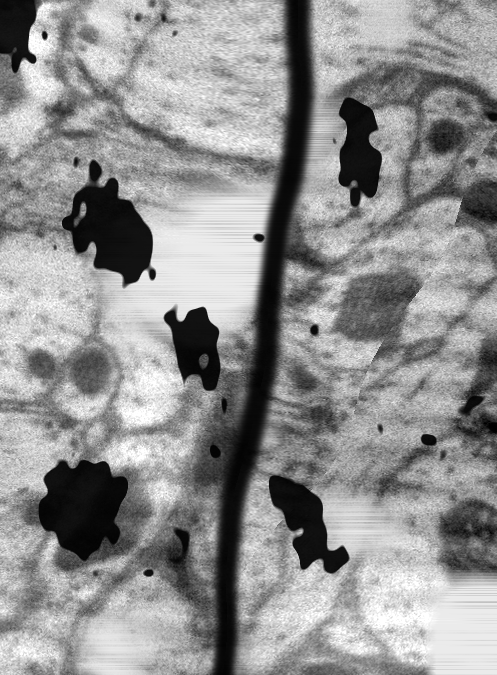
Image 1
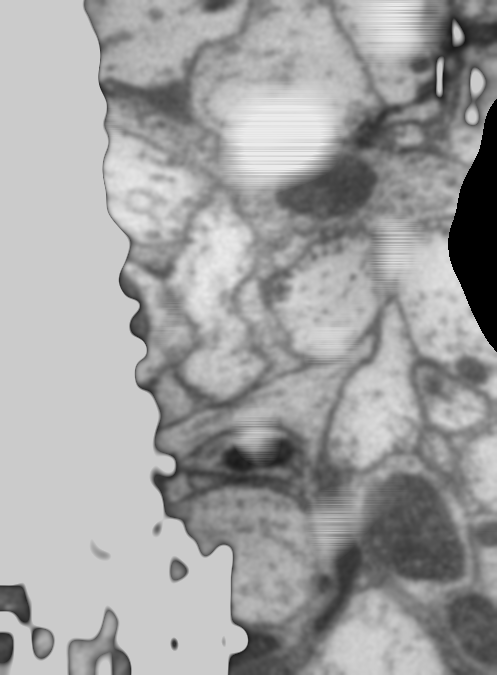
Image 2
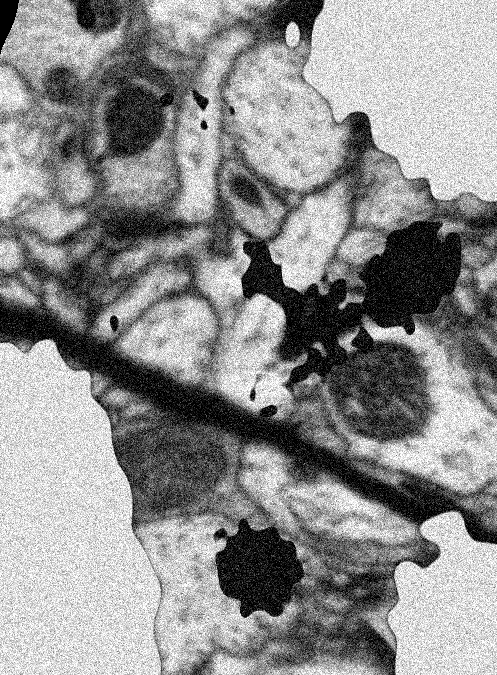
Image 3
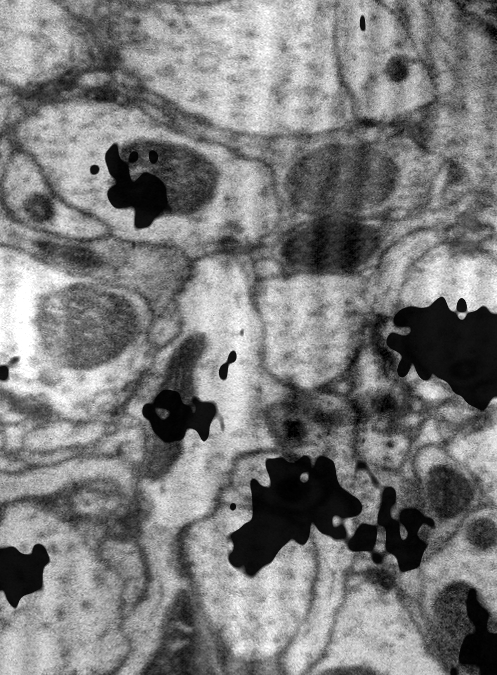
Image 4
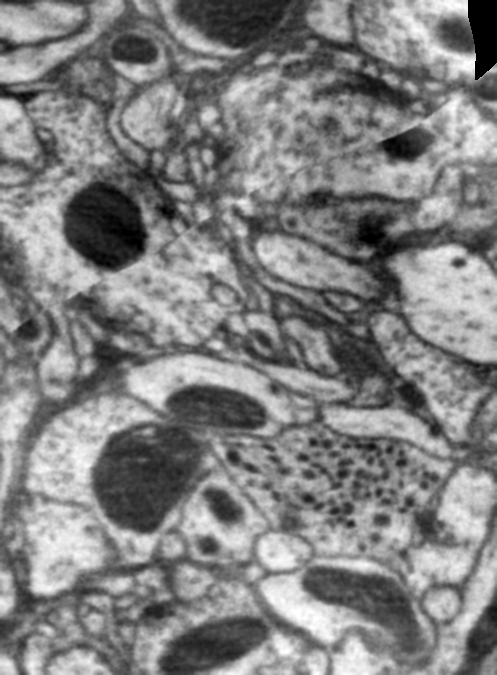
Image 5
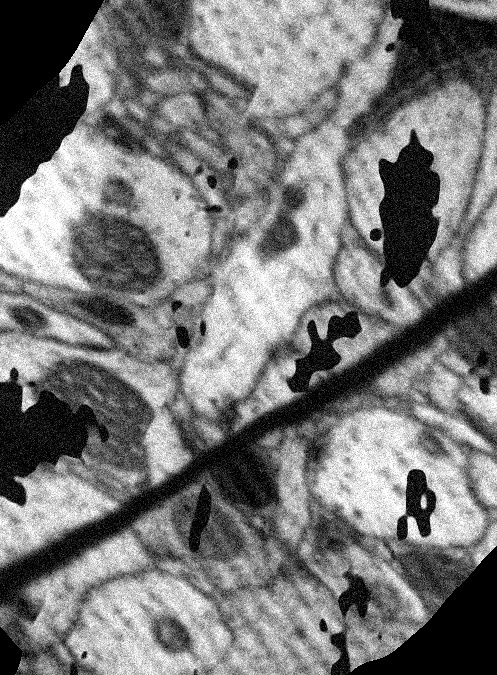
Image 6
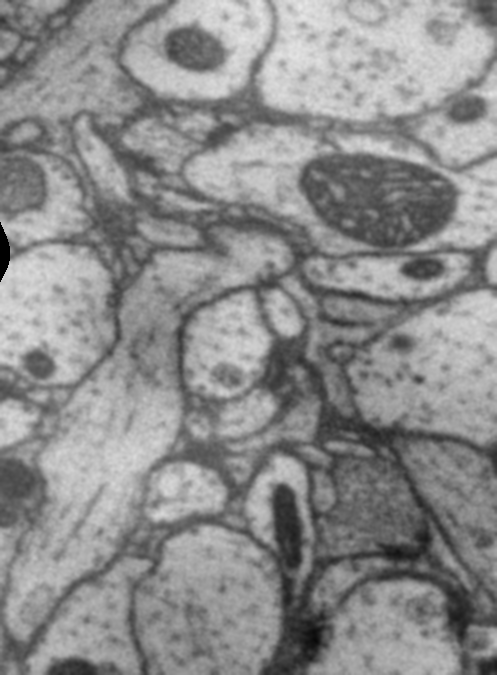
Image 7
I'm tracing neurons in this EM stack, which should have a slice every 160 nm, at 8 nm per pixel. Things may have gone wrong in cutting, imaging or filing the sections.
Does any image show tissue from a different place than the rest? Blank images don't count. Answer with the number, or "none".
5

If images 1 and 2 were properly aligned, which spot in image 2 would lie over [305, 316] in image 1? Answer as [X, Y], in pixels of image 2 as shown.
[171, 316]

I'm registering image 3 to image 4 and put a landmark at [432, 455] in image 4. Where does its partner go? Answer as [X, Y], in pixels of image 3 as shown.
[78, 182]

